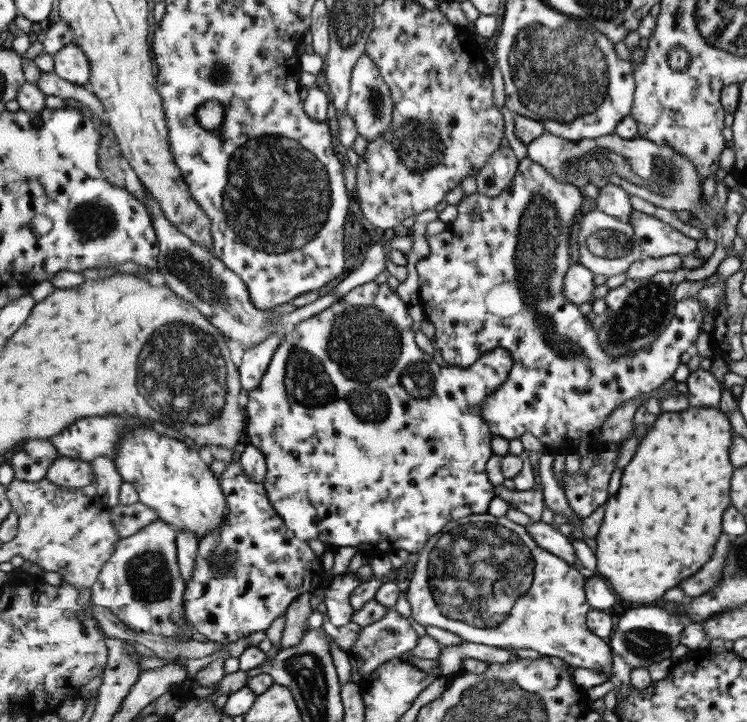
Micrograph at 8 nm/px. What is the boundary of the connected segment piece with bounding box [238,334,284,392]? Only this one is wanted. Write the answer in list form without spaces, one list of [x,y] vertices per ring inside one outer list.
[[[273,334],[265,342],[257,344],[255,348],[246,349],[242,357],[240,372],[241,386],[248,392],[255,390],[261,384],[263,377],[271,364],[271,360],[279,349],[284,336]]]

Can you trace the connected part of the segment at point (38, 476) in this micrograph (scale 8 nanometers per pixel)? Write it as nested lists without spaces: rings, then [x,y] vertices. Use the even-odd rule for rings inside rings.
[[[33,440],[25,443],[10,462],[15,467],[16,478],[24,481],[39,481],[47,478],[51,465],[61,457],[50,440]]]

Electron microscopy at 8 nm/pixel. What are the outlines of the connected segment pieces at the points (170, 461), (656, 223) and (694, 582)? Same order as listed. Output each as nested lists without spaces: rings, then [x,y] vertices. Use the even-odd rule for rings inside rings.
[[[140,426],[126,430],[121,445],[115,455],[115,464],[124,482],[133,484],[139,493],[140,500],[160,514],[160,519],[177,531],[194,532],[200,540],[209,536],[216,528],[224,526],[230,513],[228,496],[224,493],[219,478],[213,476],[211,468],[197,450],[193,450],[190,444],[179,439],[169,438],[153,427]]]
[[[639,210],[632,212],[630,223],[634,226],[640,247],[649,258],[672,254],[687,255],[696,250],[695,239]]]
[[[722,532],[717,539],[715,552],[713,552],[709,562],[701,566],[701,570],[698,570],[697,574],[684,578],[681,584],[676,587],[681,589],[683,594],[691,597],[707,594],[711,588],[717,586],[723,561],[728,555],[728,548],[727,534]]]

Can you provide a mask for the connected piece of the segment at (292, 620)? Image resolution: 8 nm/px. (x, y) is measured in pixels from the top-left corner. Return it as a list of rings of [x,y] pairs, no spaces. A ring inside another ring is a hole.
[[[311,593],[302,594],[289,605],[286,612],[286,625],[283,629],[280,645],[283,649],[299,646],[307,633],[307,618],[311,616]]]

